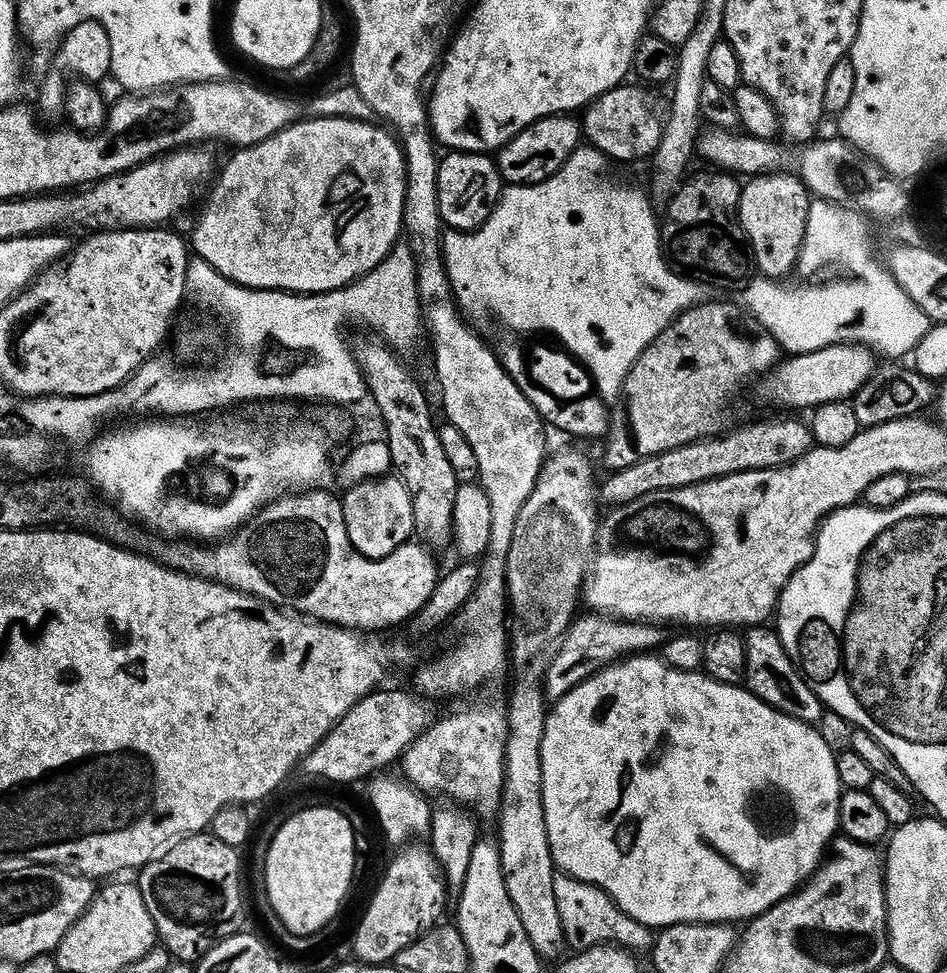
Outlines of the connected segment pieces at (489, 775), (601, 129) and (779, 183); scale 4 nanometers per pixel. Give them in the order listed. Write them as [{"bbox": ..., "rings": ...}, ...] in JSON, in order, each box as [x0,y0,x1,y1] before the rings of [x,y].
[{"bbox":[402,704,508,817],"rings":[[[476,704],[435,721],[402,757],[403,775],[425,797],[453,796],[461,805],[480,804],[484,816],[495,817],[504,795],[508,713],[492,704]]]},{"bbox":[582,86,665,162],"rings":[[[621,86],[598,97],[582,116],[582,132],[587,143],[612,162],[655,157],[664,136],[665,125],[656,117],[651,98],[640,88],[628,87]]]},{"bbox":[740,174,814,278],"rings":[[[769,174],[749,179],[743,185],[740,194],[740,224],[744,227],[744,233],[748,241],[752,243],[752,253],[756,259],[756,267],[765,277],[788,278],[784,276],[793,275],[794,269],[800,262],[800,251],[806,238],[806,230],[810,227],[808,211],[814,205],[813,197],[808,187],[800,179],[799,175],[792,174]]]}]

